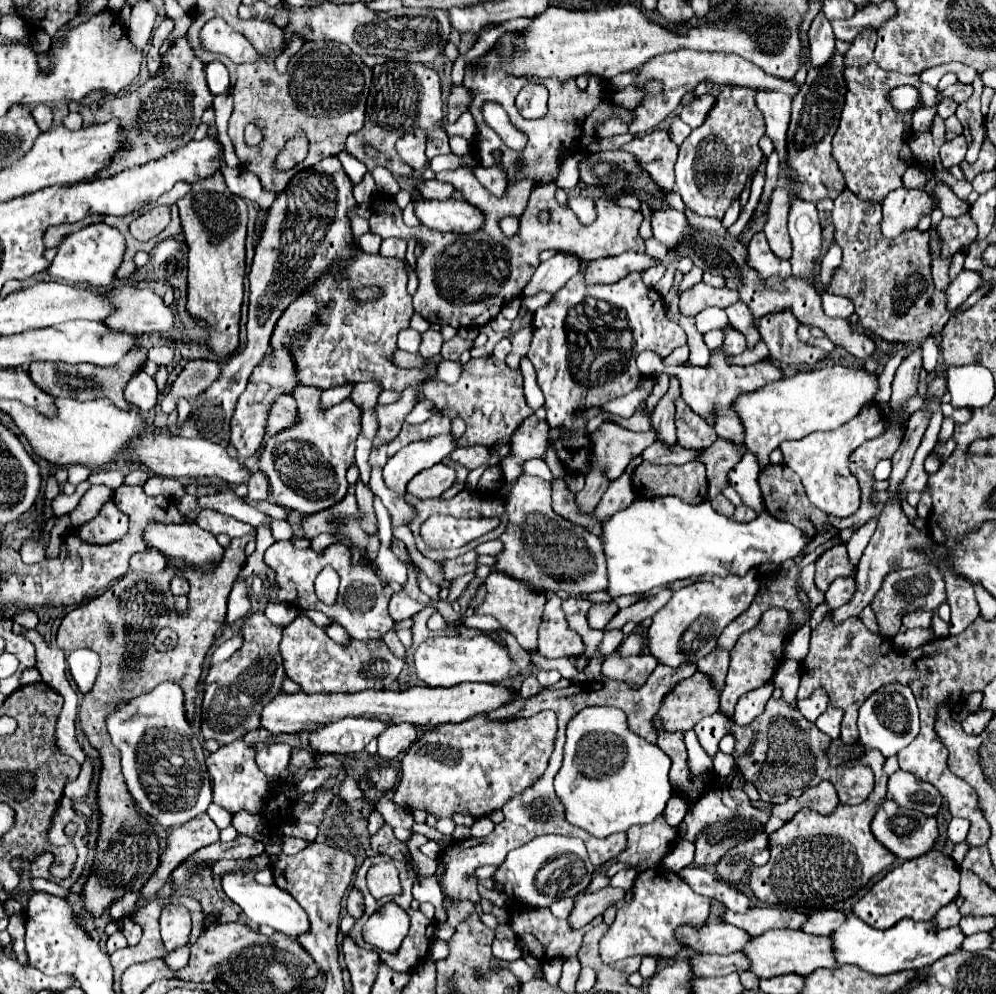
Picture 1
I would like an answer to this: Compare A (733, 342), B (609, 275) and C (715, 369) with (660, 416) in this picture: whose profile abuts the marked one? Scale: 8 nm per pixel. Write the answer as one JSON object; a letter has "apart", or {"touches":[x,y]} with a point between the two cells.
{"A":"apart","B":"apart","C":{"touches":[679,383]}}

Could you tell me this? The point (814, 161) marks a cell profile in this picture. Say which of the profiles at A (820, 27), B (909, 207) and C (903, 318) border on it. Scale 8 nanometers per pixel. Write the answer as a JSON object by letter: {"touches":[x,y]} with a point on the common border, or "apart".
{"A":{"touches":[824,64]},"B":"apart","C":{"touches":[839,193]}}

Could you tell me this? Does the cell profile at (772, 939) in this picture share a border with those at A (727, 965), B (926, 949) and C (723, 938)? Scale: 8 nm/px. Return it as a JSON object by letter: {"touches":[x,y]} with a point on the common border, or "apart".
{"A":{"touches":[748,959]},"B":{"touches":[833,951]},"C":{"touches":[746,944]}}

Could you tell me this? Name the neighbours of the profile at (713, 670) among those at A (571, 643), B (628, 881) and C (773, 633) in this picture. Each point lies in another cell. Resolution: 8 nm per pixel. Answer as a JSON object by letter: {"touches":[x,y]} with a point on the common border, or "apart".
{"A":"apart","B":"apart","C":{"touches":[727,672]}}

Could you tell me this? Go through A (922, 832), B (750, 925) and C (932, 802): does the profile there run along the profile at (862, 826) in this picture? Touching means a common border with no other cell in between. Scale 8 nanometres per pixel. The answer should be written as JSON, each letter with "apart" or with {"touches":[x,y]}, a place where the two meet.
{"A":{"touches":[873,833]},"B":{"touches":[773,905]},"C":{"touches":[887,787]}}

